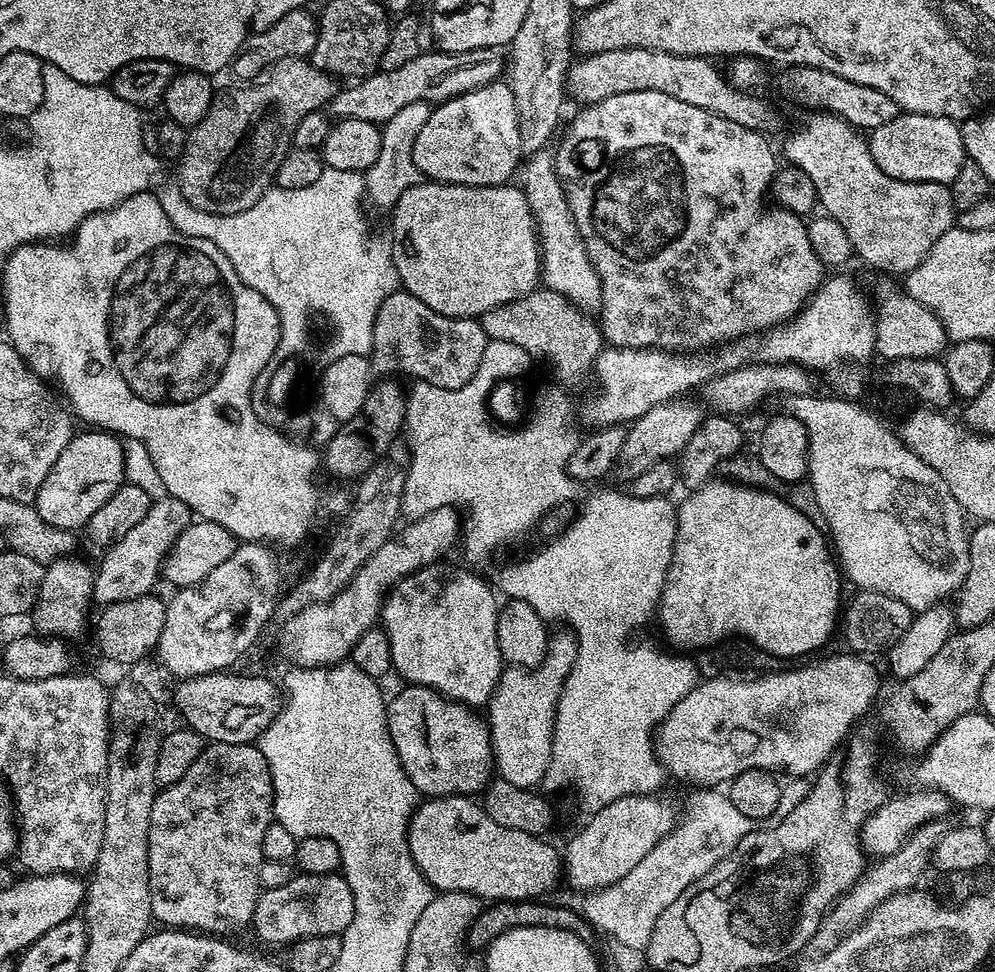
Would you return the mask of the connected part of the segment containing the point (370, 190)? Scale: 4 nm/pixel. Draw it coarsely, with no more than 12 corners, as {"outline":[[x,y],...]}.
{"outline":[[419,100],[380,129],[363,173],[369,205],[391,210],[421,183],[414,141],[432,108]]}

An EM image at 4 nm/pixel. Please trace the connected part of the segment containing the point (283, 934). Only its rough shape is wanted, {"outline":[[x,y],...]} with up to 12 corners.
{"outline":[[296,874],[256,898],[251,931],[291,946],[343,934],[343,875]]}

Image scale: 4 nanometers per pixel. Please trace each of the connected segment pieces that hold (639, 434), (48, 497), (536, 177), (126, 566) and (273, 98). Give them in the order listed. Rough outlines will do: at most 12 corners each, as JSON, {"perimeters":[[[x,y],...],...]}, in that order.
{"perimeters":[[[667,400],[633,420],[614,469],[624,482],[679,457],[705,413]],[[77,431],[34,506],[80,530],[125,483],[121,439]],[[553,153],[529,155],[522,187],[543,287],[599,309],[600,279]],[[153,500],[146,518],[103,553],[97,605],[147,596],[194,514]],[[287,56],[188,129],[180,193],[211,216],[273,187],[338,80]]]}

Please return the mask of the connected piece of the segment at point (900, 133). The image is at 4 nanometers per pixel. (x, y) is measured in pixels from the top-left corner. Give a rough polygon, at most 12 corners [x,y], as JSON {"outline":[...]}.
{"outline":[[904,112],[866,143],[882,174],[949,186],[961,125]]}

